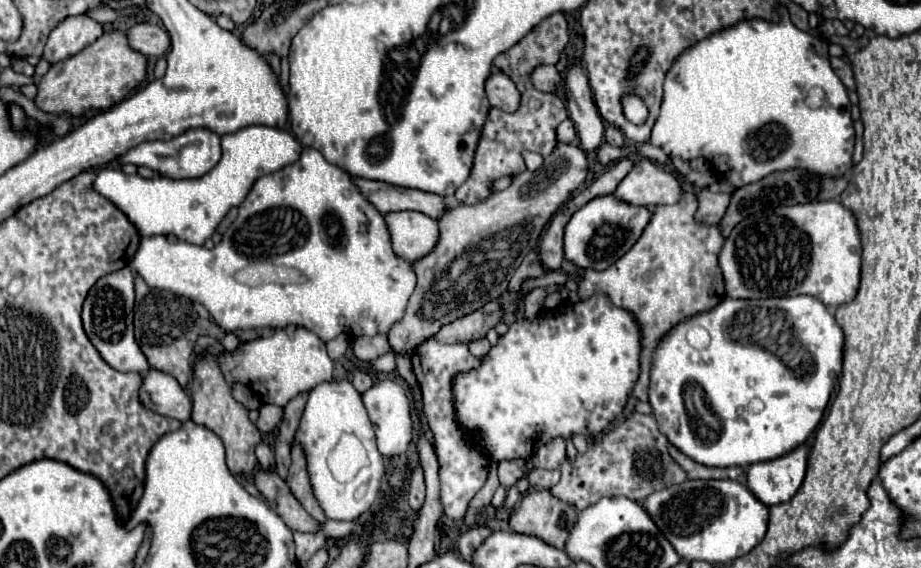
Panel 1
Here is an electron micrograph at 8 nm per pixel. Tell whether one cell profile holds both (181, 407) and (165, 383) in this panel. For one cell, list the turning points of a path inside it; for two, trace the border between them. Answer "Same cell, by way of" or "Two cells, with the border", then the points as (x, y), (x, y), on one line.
Same cell, by way of (178, 409)

